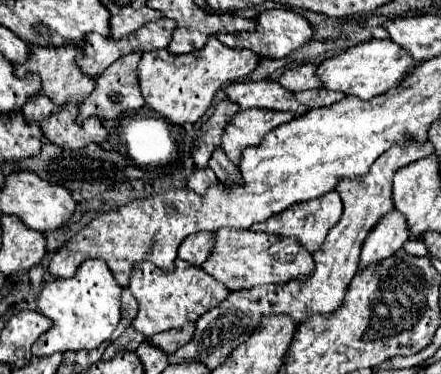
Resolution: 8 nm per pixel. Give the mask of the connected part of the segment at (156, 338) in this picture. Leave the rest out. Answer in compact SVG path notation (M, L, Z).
M187 323L183 329L153 335L153 337L149 337L149 343L155 343L155 347L173 355L173 351L183 347L183 343L189 343L189 337L193 337L193 327L195 327L195 323Z

